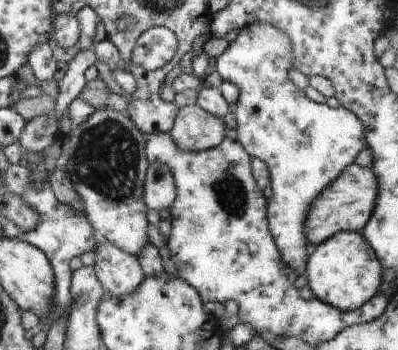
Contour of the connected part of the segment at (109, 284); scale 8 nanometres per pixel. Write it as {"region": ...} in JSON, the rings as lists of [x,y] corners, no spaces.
{"region":[[[106,241],[95,250],[93,269],[100,284],[113,297],[133,293],[145,279],[138,259],[114,243]]]}

